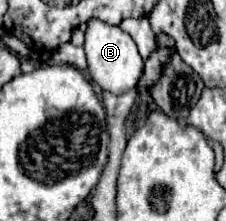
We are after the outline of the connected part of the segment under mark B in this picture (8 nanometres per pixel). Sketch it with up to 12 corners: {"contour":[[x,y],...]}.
{"contour":[[88,19],[84,51],[94,83],[136,87],[144,61],[116,25]]}

